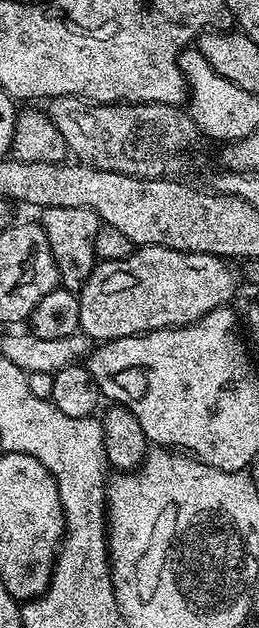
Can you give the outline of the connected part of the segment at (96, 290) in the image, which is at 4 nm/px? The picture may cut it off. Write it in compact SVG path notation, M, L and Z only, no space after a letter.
M141 247L123 260L96 262L77 293L81 305L79 331L93 341L106 341L196 323L213 309L232 302L237 271L231 267L217 255L164 247Z

